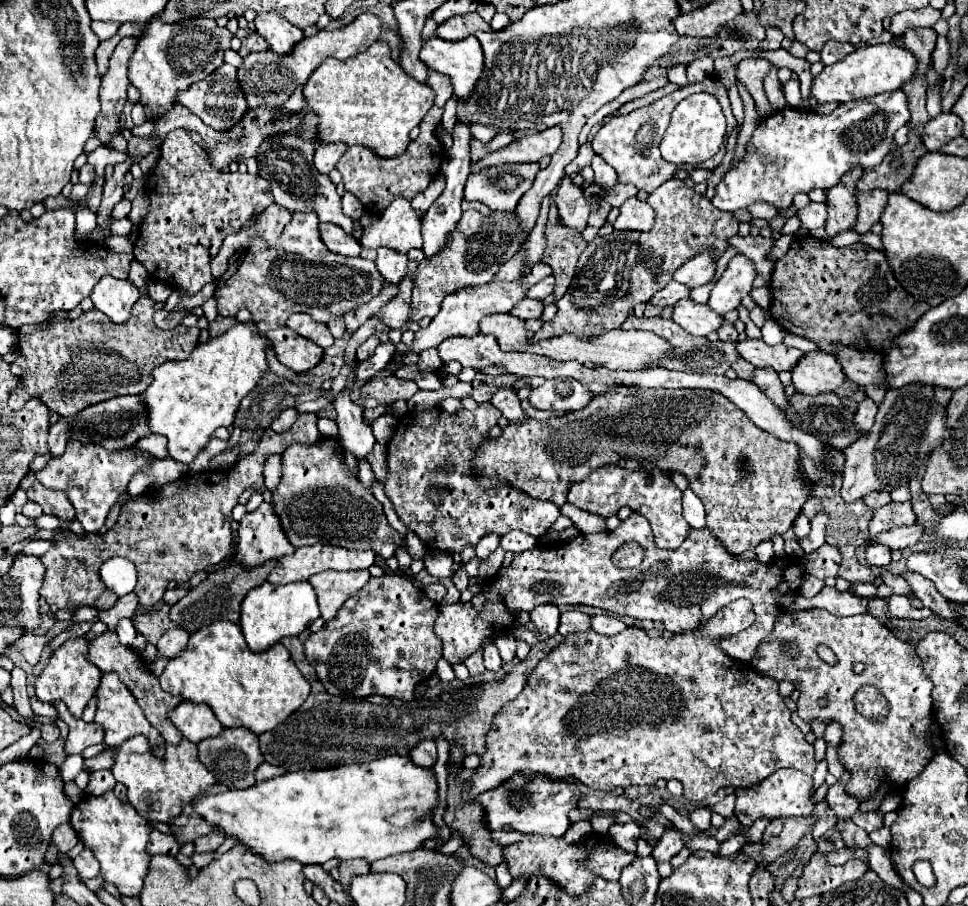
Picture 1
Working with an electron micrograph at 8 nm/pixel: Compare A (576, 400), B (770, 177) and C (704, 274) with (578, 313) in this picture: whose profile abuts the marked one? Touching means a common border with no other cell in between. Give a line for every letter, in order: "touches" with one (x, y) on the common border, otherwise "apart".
A: apart
B: touches (720, 209)
C: touches (691, 259)

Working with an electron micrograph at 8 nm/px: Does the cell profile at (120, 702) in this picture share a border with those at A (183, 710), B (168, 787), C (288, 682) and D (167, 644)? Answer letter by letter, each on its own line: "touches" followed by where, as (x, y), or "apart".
A: apart
B: touches (148, 744)
C: apart
D: apart

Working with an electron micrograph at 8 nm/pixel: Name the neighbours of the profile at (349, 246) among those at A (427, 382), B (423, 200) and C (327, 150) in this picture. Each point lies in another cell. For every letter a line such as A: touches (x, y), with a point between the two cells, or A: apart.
A: apart
B: apart
C: apart

